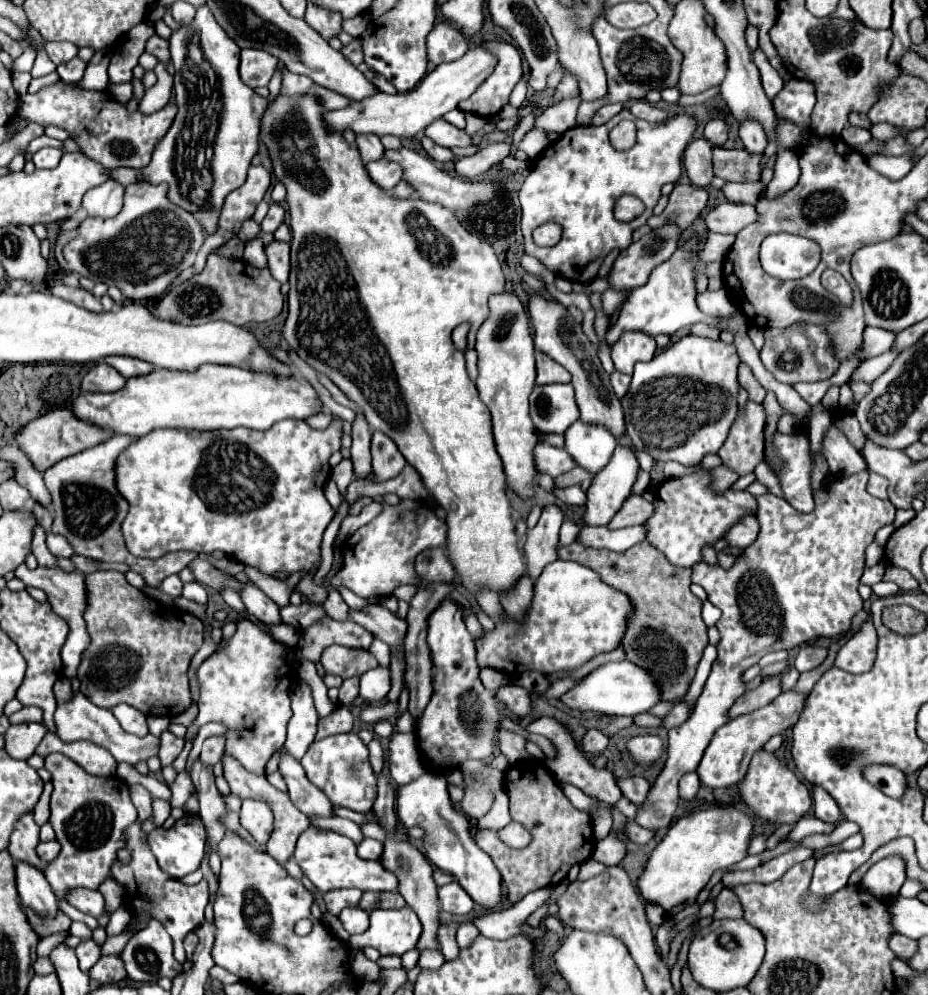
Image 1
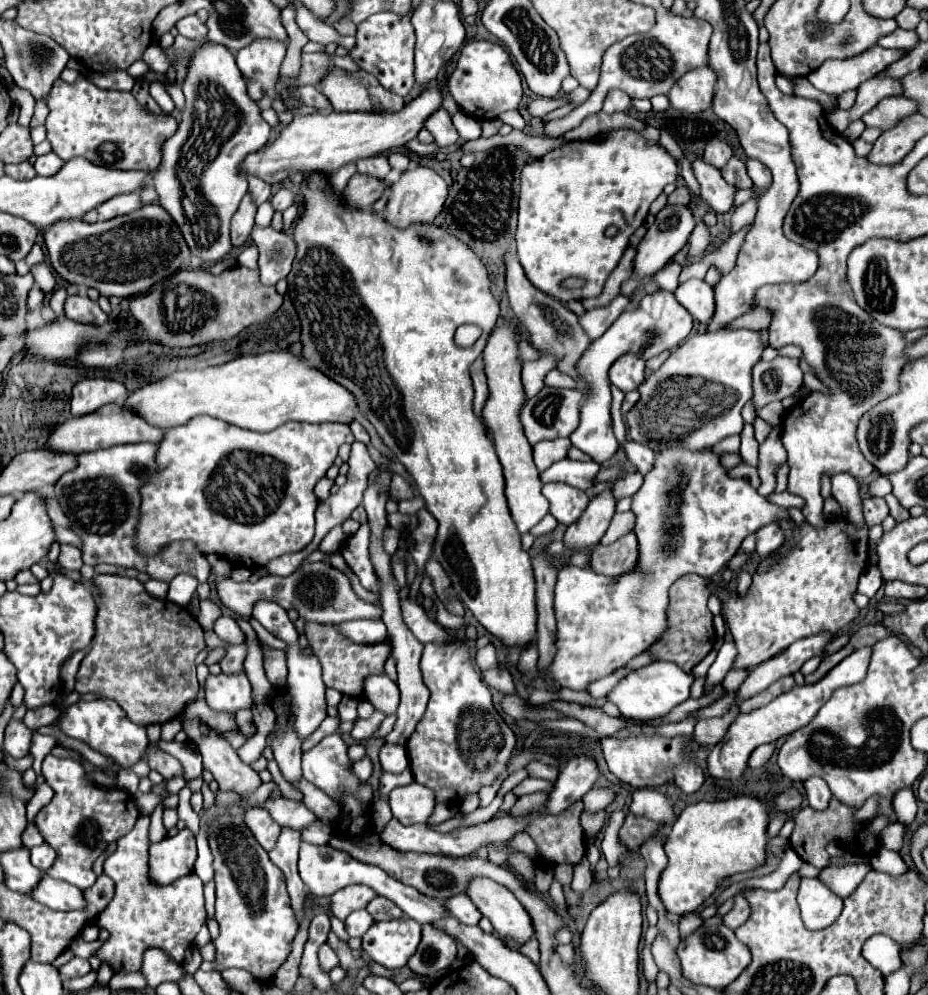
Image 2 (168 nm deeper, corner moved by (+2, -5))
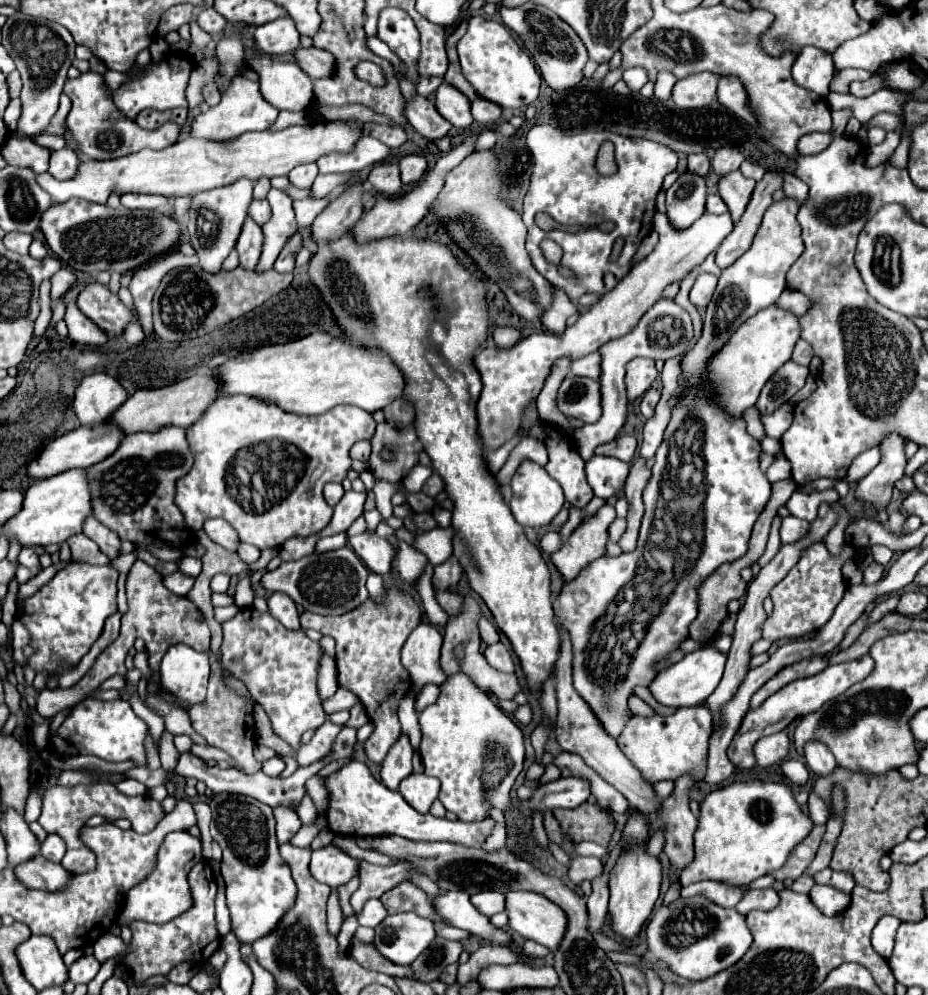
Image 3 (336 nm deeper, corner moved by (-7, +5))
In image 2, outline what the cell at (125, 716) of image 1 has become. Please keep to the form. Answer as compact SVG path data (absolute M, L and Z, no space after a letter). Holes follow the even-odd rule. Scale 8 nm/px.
M91 700L91 702L77 702L73 706L69 706L65 718L59 724L61 732L69 738L81 740L87 746L91 746L95 752L111 758L119 768L119 786L129 792L135 794L137 792L137 784L139 784L139 776L131 770L133 764L137 764L145 752L145 748L149 746L145 728L139 724L133 724L127 714L121 710L121 706L115 700Z

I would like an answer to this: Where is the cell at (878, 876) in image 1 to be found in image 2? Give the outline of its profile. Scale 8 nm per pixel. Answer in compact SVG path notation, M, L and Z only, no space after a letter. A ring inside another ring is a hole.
M883 846L871 856L871 866L875 870L883 870L883 872L889 872L889 874L903 874L907 870L901 856L893 850L883 848Z

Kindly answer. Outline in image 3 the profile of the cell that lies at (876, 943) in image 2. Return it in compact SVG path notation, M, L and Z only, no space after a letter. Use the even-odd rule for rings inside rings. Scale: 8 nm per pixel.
M882 916L872 930L872 946L882 958L890 958L892 948L894 948L894 938L896 930L900 926L900 920L894 916Z

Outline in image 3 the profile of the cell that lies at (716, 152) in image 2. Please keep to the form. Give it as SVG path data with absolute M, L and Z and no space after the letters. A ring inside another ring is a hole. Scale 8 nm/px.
M724 144L714 152L714 158L710 164L712 164L712 170L718 176L722 176L722 174L728 174L732 170L738 170L742 160L744 160L744 154L740 154L740 150L736 146Z

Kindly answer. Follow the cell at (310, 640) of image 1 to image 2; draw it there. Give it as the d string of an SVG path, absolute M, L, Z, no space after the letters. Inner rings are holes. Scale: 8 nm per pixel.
M353 620L337 626L347 638L359 644L377 644L387 638L387 628L385 624L377 620Z

